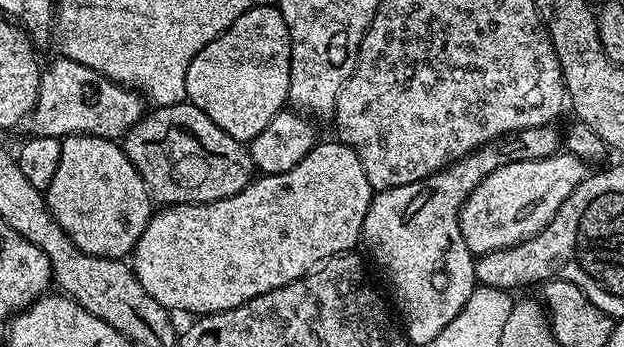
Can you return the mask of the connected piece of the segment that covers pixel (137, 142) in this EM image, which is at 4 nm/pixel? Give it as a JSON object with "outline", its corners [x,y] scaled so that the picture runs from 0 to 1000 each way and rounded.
{"outline":[[[263,300],[242,320],[207,372],[194,418],[256,591],[333,588],[367,571],[402,527],[412,487],[397,418],[361,386],[316,303]]]}

